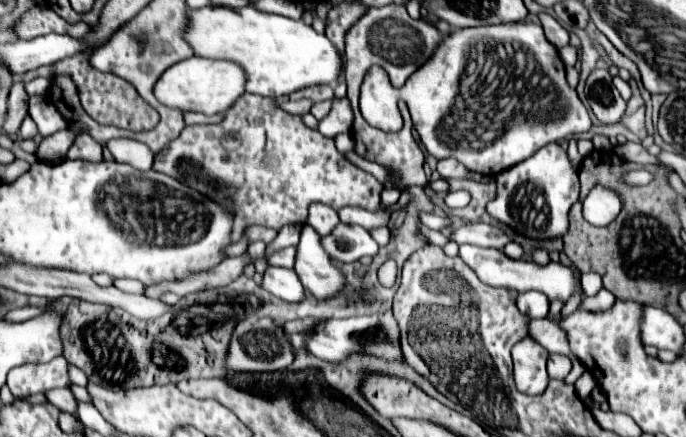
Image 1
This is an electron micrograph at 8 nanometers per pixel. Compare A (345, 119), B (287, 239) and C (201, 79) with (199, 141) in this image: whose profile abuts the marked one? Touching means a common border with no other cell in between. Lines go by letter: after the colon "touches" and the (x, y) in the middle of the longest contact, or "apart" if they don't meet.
A: touches (321, 133)
B: touches (290, 224)
C: touches (236, 101)

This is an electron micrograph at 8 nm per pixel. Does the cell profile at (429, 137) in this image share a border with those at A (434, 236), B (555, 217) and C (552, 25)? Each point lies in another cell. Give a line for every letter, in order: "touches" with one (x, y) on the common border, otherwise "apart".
A: apart
B: touches (525, 158)
C: touches (545, 35)

